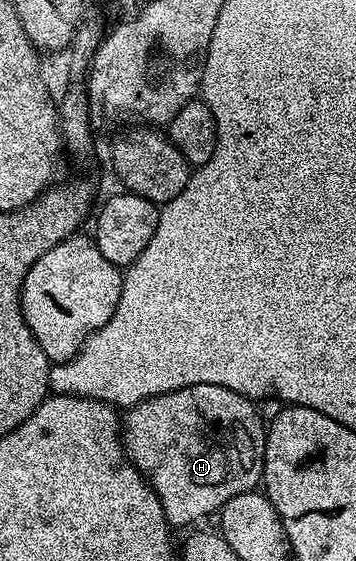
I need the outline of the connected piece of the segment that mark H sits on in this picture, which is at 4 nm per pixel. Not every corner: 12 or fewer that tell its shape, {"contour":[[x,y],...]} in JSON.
{"contour":[[224,385],[125,412],[171,528],[262,481],[266,427]]}

